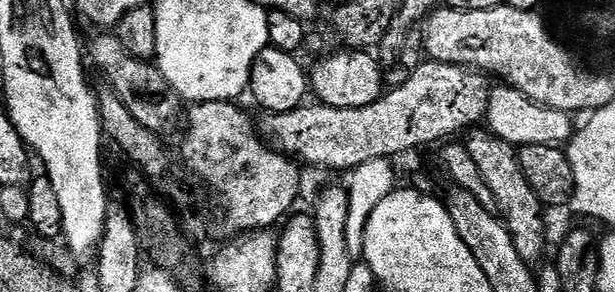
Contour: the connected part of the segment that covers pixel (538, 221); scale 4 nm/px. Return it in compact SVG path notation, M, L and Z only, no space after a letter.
M472 131L467 136L470 137L465 140L465 147L498 202L498 211L508 228L517 254L526 264L534 264L533 262L542 256L545 248L545 216L543 214L545 205L539 200L531 184L527 182L516 147L494 137L488 131L479 131Z

